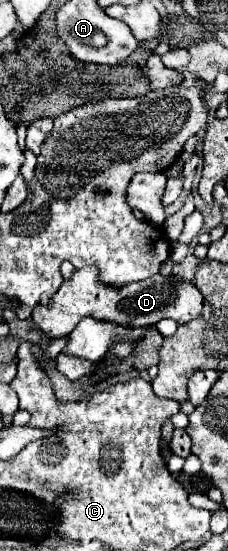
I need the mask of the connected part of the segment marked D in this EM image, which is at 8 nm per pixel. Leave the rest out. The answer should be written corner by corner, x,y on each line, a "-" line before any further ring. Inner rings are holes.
86,266
74,270
72,278
62,282
60,290
52,296
52,300
46,306
34,308
32,320
34,326
46,332
50,338
60,338
68,336
84,316
110,320
128,328
154,326
162,318
172,318
178,324
186,324
202,312
202,302
204,302
202,292
190,280
174,278
174,274
162,276
158,272
142,282
132,282
122,288
110,288
108,284
102,284
102,280
98,280
98,268

